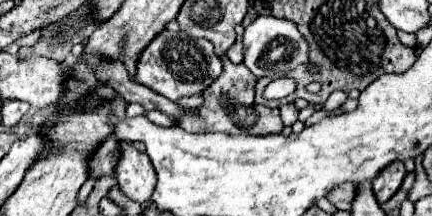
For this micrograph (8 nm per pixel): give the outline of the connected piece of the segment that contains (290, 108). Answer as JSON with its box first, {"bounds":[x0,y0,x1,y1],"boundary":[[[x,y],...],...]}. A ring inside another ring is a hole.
{"bounds":[279,103,299,127],"boundary":[[[289,103],[289,105],[281,105],[279,109],[281,109],[281,119],[283,119],[283,123],[285,123],[287,127],[291,127],[291,125],[297,121],[299,111],[295,109],[293,103]]]}

